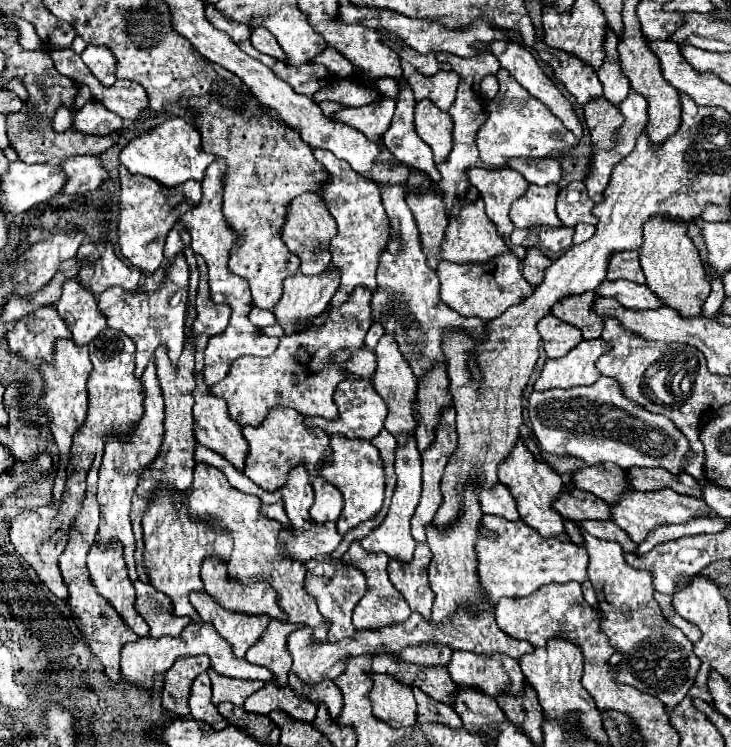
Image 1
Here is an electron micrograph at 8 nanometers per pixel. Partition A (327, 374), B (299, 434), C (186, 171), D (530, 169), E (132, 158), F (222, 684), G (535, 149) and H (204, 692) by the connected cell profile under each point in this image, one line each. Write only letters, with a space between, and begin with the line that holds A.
A
B
C E
D
F
G
H

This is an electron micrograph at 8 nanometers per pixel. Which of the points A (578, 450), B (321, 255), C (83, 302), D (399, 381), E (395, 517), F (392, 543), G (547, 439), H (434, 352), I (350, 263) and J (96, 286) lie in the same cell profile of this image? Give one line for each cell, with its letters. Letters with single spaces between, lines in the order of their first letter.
A G
B
C
D
E F
H
I
J

